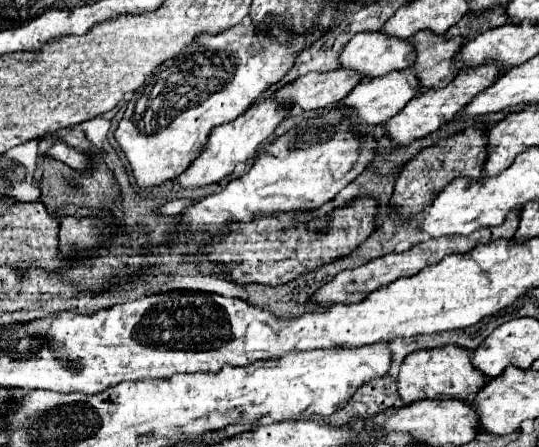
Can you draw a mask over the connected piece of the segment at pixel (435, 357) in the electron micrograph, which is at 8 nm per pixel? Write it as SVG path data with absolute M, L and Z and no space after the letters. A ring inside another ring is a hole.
M447 345L443 349L423 349L415 351L405 357L401 371L399 371L399 397L403 405L411 405L421 399L445 399L445 397L459 397L469 399L477 395L477 391L485 385L485 375L477 371L469 361L469 351Z

